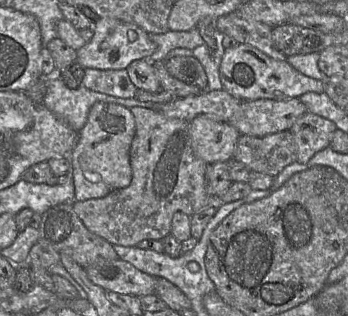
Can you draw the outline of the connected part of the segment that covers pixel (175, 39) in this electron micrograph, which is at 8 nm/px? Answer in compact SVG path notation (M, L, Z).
M196 28L188 31L168 30L163 34L149 34L150 39L156 44L155 52L147 59L152 64L159 60L165 60L168 53L175 48L194 50L205 44L202 36Z

